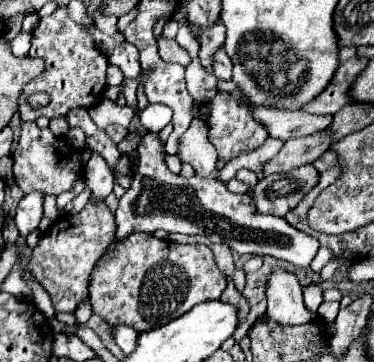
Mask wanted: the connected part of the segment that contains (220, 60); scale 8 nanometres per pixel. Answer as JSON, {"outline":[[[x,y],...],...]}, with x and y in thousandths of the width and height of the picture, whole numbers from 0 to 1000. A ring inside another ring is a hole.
{"outline":[[[586,135],[586,141],[575,146],[570,191],[575,191],[570,202],[575,202],[580,218],[596,218],[596,224],[612,224],[612,218],[618,218],[618,191],[623,191],[623,180],[618,180],[618,163],[607,157],[607,146],[602,146],[596,135]]]}

